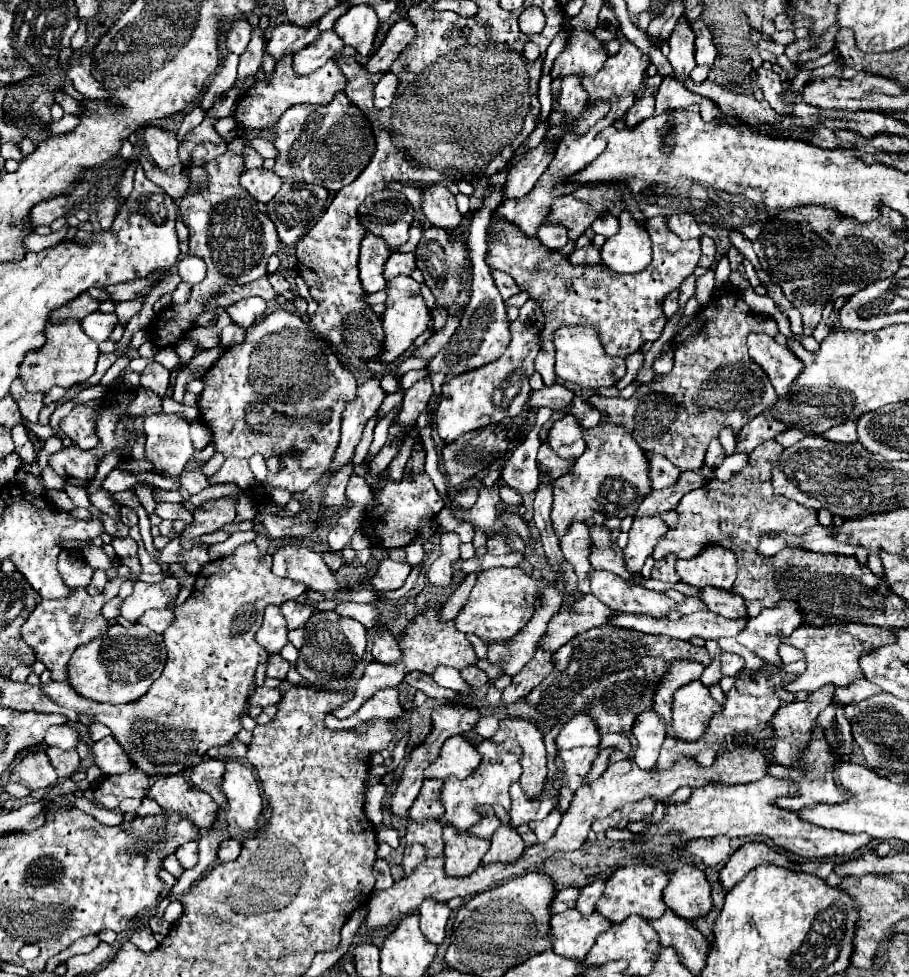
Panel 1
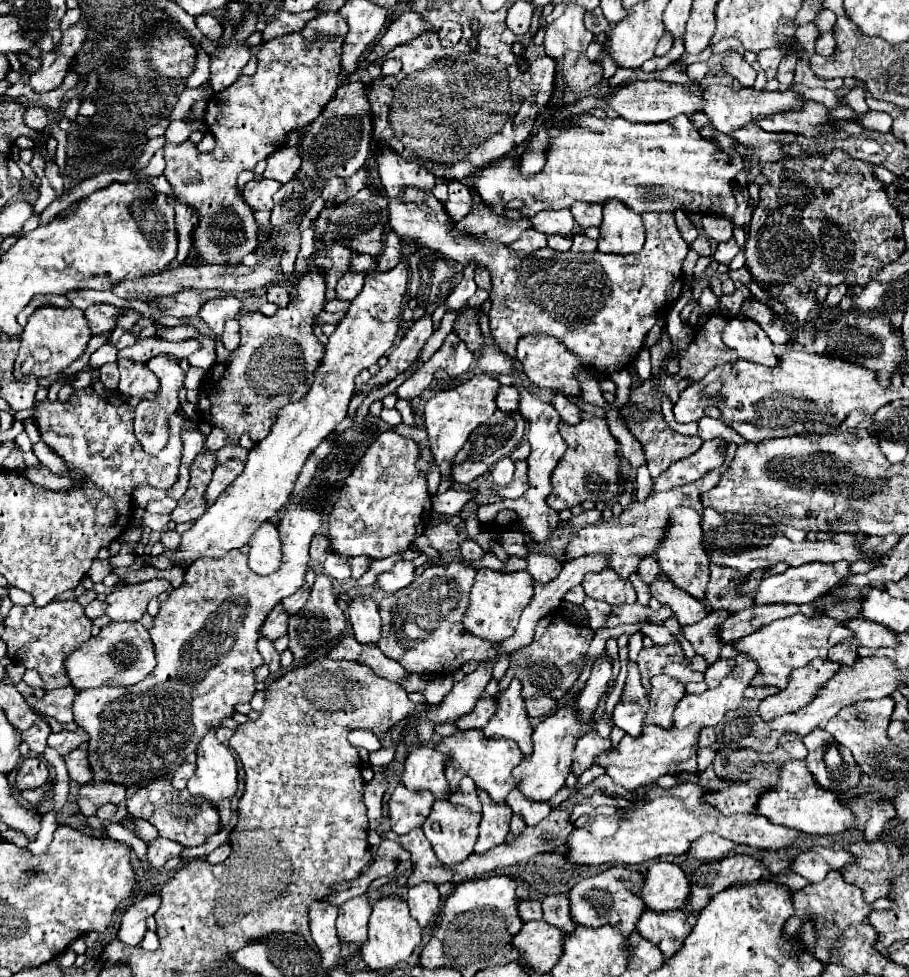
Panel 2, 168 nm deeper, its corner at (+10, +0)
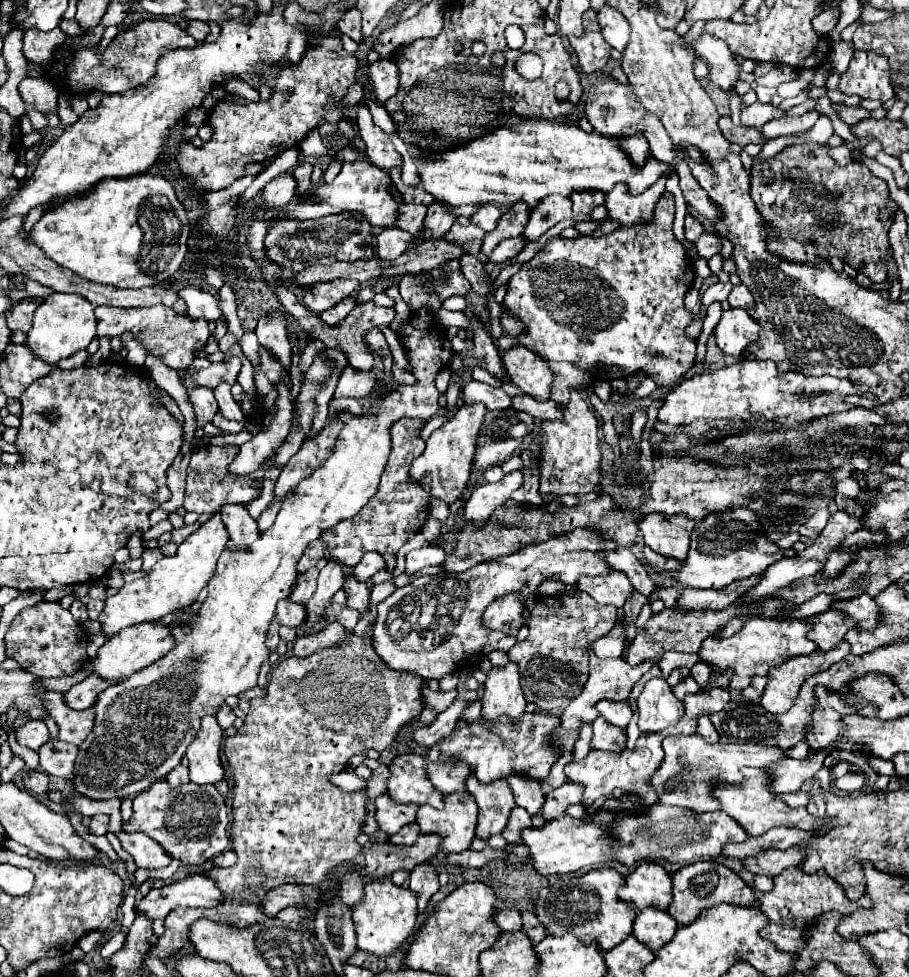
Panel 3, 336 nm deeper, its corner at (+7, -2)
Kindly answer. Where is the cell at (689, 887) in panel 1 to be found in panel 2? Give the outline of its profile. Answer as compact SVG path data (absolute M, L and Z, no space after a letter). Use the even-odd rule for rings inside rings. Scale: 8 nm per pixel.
M654 863L646 877L640 897L646 907L658 913L684 909L690 895L690 881L676 863Z

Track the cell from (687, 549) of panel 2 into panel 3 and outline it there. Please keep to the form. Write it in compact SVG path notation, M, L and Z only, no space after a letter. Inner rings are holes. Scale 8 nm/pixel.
M645 515L639 521L639 531L647 547L655 553L675 559L685 559L689 551L689 535L691 527L687 523L695 523L685 515Z

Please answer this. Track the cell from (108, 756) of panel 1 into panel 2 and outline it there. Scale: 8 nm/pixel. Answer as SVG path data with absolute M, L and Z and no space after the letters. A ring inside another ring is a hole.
M88 743L74 749L70 755L64 757L64 761L68 765L68 773L70 773L72 781L84 785L84 783L90 783L94 779L94 773L92 773L90 763L88 763Z

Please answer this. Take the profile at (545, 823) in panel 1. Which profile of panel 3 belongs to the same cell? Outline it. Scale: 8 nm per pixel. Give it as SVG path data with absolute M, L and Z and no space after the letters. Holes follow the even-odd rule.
M511 775L509 785L515 795L515 803L523 807L529 815L535 815L541 811L545 803L545 795L541 793L541 781L531 779L531 777L521 777L521 775Z

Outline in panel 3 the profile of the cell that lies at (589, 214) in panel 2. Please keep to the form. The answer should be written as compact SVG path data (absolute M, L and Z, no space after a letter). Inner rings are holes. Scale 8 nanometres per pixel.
M579 191L571 197L573 201L573 215L577 217L587 217L597 205L605 201L605 195L601 191Z

